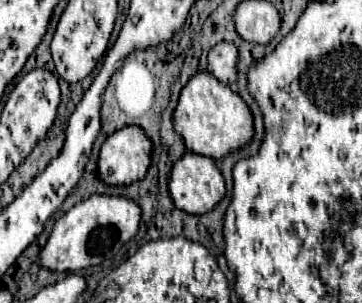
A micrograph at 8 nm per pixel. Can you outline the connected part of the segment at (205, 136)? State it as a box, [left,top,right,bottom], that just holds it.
[175,73,253,159]

